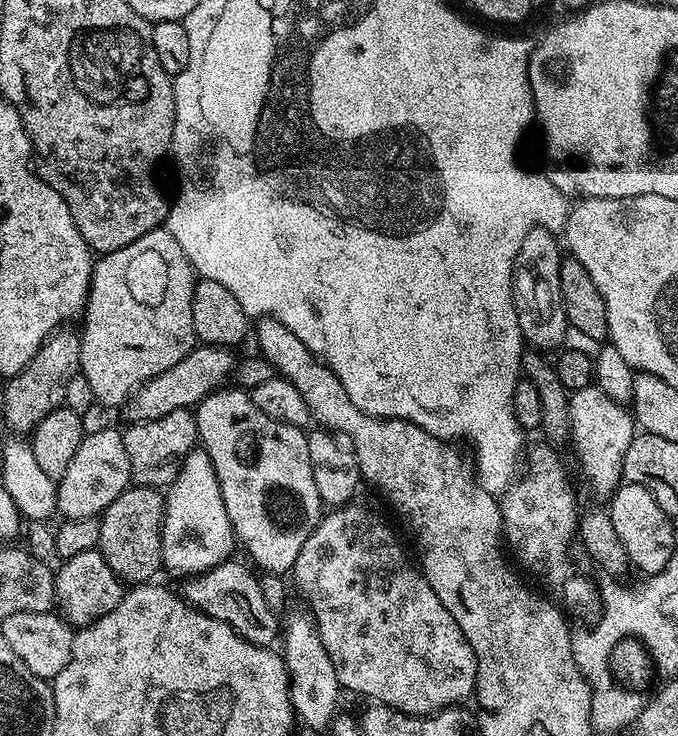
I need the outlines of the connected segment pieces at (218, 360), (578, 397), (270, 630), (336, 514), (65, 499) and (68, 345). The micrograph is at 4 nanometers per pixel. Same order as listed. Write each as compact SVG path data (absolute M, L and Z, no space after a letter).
M201 343L193 348L182 362L170 366L170 370L162 370L154 378L141 384L131 396L128 397L126 411L128 420L134 424L141 424L143 420L162 418L165 414L171 414L173 410L195 409L200 401L205 400L211 392L217 391L225 383L228 375L230 377L237 371L237 357L231 348L220 348L217 344Z
M589 386L571 393L568 398L570 406L570 445L576 451L576 460L584 471L592 488L604 498L611 497L620 487L624 471L622 462L626 458L626 450L630 450L632 437L637 435L635 419L627 407L614 398L602 394L602 390Z
M229 558L199 576L189 576L183 581L182 595L193 608L218 618L218 622L226 622L242 638L266 648L275 645L275 640L277 643L282 632L282 620L278 613L266 606L257 573L245 564L239 564L236 558Z
M349 502L343 506L333 507L325 511L320 517L320 524L312 531L310 538L306 538L306 546L298 554L290 573L291 579L296 579L296 588L305 600L307 611L311 612L312 620L316 623L318 638L322 638L322 646L326 646L326 654L330 654L330 662L334 662L334 674L338 674L338 682L345 693L357 692L360 696L369 696L369 701L385 704L411 716L430 716L433 712L440 712L444 708L460 706L464 699L471 697L476 690L476 659L470 642L466 642L466 634L458 630L458 622L438 602L438 594L430 590L430 582L426 582L421 569L410 557L404 553L404 548L396 544L396 532L376 512L371 512L364 504Z
M118 427L100 428L97 432L89 431L78 446L78 454L74 454L74 462L70 462L66 474L62 474L56 486L56 512L64 520L81 520L97 518L105 512L132 484L130 474L130 458L126 458L124 433Z
M61 326L44 341L19 374L11 377L4 388L4 420L16 434L31 434L38 422L54 409L61 407L66 398L70 378L80 375L80 333L72 326Z

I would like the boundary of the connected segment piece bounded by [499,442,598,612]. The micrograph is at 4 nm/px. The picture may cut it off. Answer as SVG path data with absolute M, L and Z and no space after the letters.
M540 442L531 452L532 449L526 456L526 471L499 497L500 514L504 519L504 539L521 569L529 568L554 591L560 592L559 599L565 609L573 608L580 612L597 603L598 588L584 576L572 576L572 556L568 551L578 532L576 496L568 485L564 464L555 447Z

